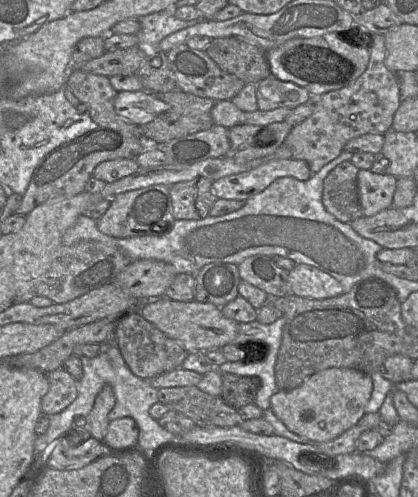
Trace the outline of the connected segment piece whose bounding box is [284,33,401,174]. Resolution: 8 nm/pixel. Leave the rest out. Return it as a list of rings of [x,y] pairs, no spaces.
[[[372,33],[370,46],[370,60],[365,72],[352,84],[344,88],[333,90],[318,97],[316,107],[312,115],[294,126],[284,144],[291,151],[293,159],[304,160],[308,163],[312,174],[320,171],[327,163],[338,157],[344,146],[353,138],[365,134],[382,134],[391,130],[394,115],[401,104],[400,83],[397,74],[389,70],[385,64],[385,37],[378,33]]]

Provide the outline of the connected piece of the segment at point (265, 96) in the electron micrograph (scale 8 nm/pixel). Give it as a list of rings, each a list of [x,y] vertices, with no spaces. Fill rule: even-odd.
[[[273,75],[258,82],[256,87],[257,104],[260,110],[281,107],[292,110],[312,98],[304,87],[290,81],[282,81]]]

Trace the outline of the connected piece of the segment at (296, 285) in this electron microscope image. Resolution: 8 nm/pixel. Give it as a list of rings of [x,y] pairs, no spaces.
[[[296,264],[288,271],[290,294],[304,298],[326,299],[344,294],[342,285],[330,274],[307,264]]]

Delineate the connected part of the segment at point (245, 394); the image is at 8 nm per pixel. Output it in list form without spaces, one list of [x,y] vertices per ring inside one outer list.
[[[222,373],[222,399],[231,407],[239,409],[254,403],[257,392],[261,388],[258,376],[239,376]]]

